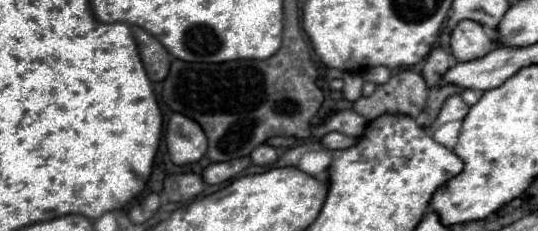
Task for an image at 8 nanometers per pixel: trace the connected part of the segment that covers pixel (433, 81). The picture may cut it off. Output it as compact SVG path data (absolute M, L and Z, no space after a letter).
M433 48L423 66L423 78L425 78L427 86L441 84L441 74L445 74L447 68L449 68L447 52L443 48Z

